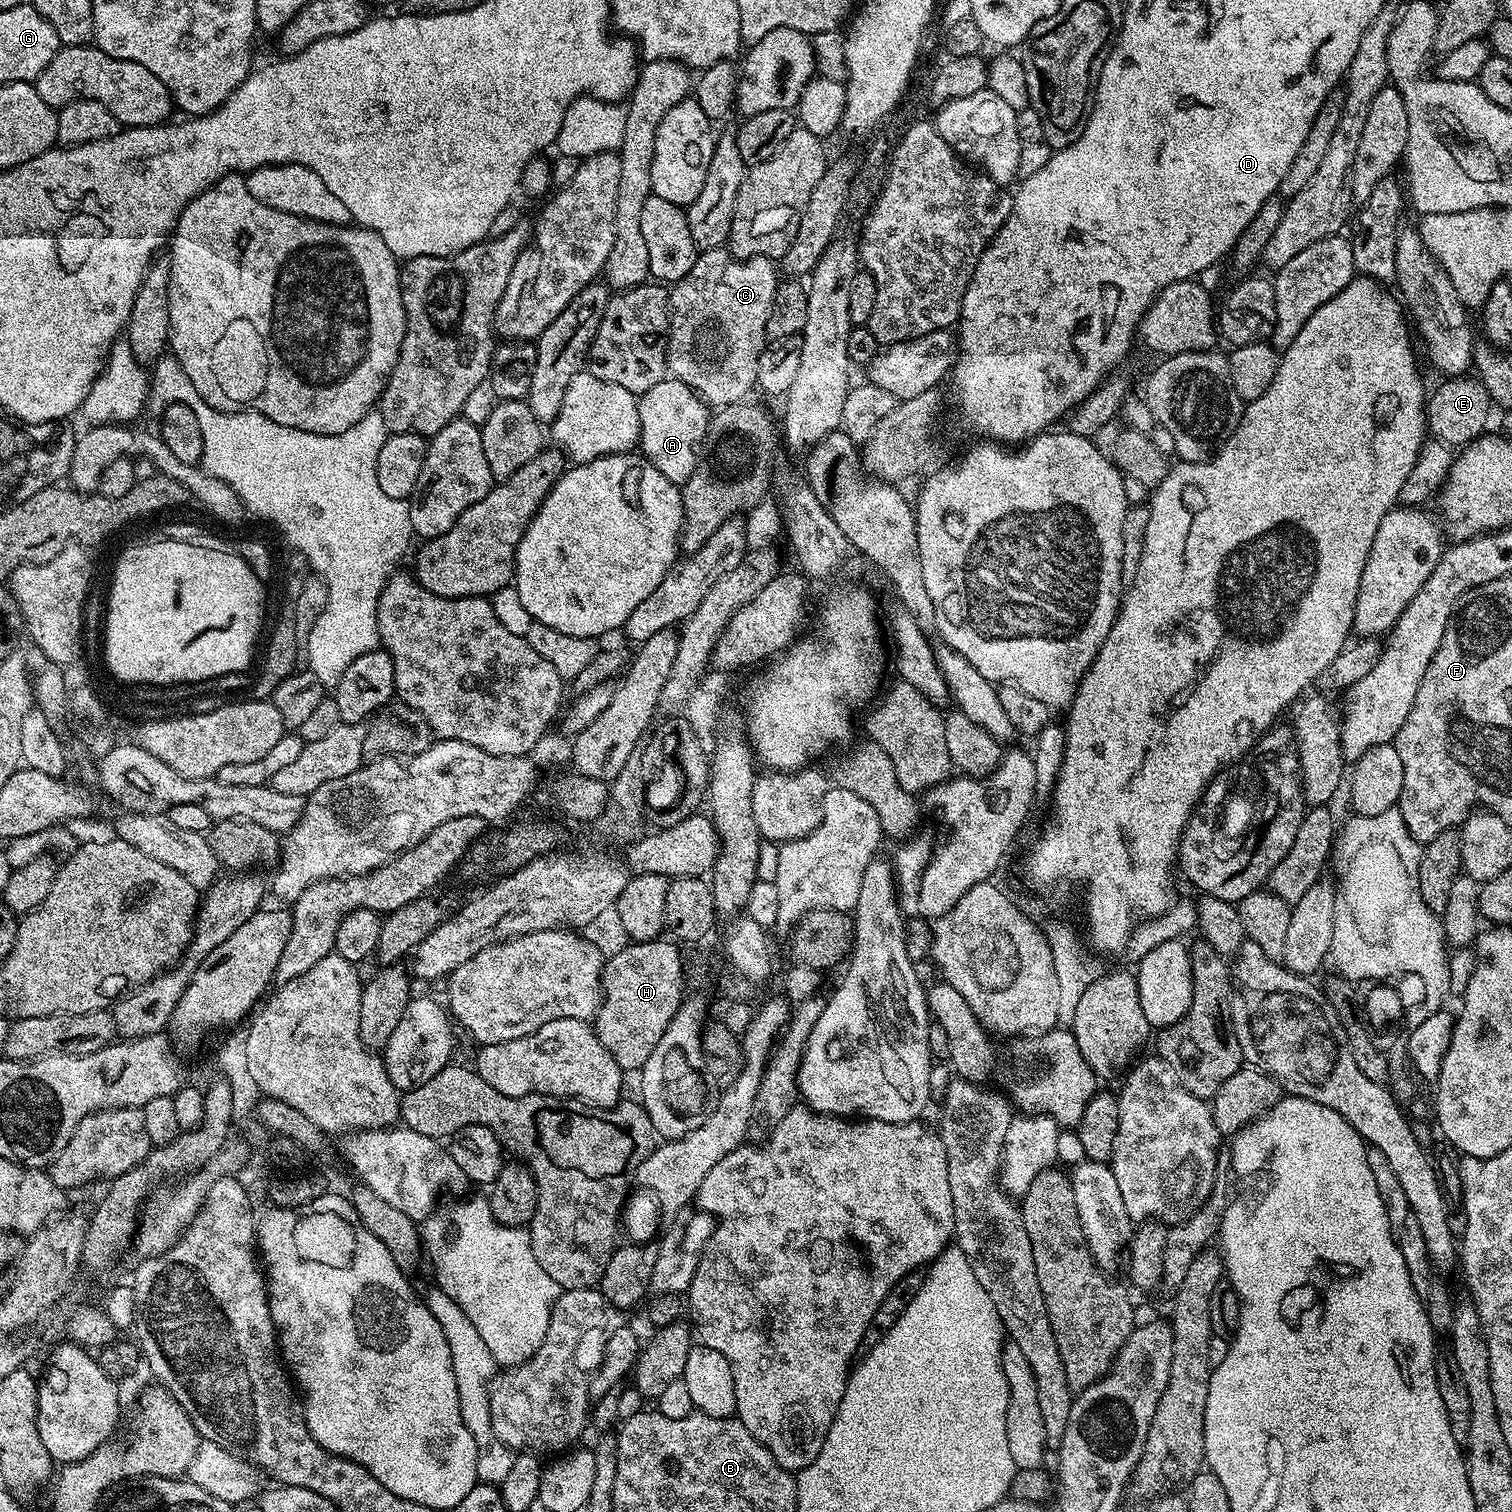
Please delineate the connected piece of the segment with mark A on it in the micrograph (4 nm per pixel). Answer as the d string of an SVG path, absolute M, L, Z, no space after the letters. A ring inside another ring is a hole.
M675 378L662 379L658 386L650 386L650 390L639 393L636 405L640 423L639 451L644 459L662 470L670 482L684 485L690 474L694 474L696 462L700 459L708 433L709 405L690 386Z

